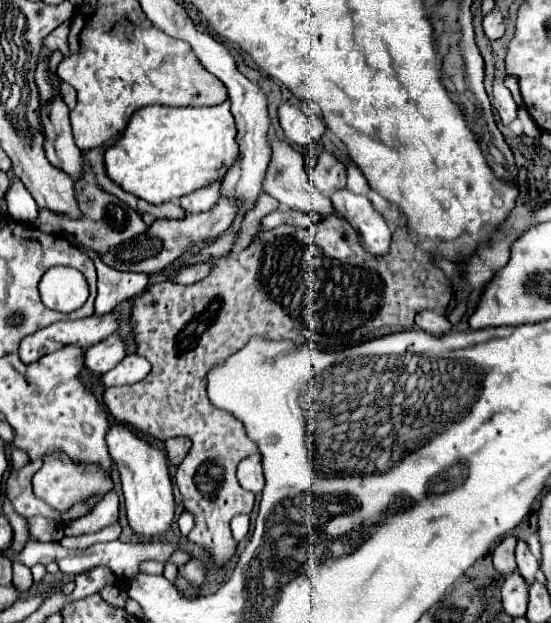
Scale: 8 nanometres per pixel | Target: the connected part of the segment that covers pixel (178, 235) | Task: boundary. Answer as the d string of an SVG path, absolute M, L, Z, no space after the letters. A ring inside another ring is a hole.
M221 195L217 205L211 207L209 211L203 213L193 213L187 215L181 221L167 221L161 219L157 223L153 223L153 227L147 229L145 235L135 237L129 243L123 243L117 249L111 249L109 253L105 253L101 259L103 263L107 263L109 267L115 267L119 271L139 271L139 273L155 273L161 271L163 267L167 267L169 263L173 263L187 247L199 243L199 241L207 241L213 237L219 237L225 229L229 229L229 225L233 223L233 219L241 213L241 203L235 197L225 197Z

